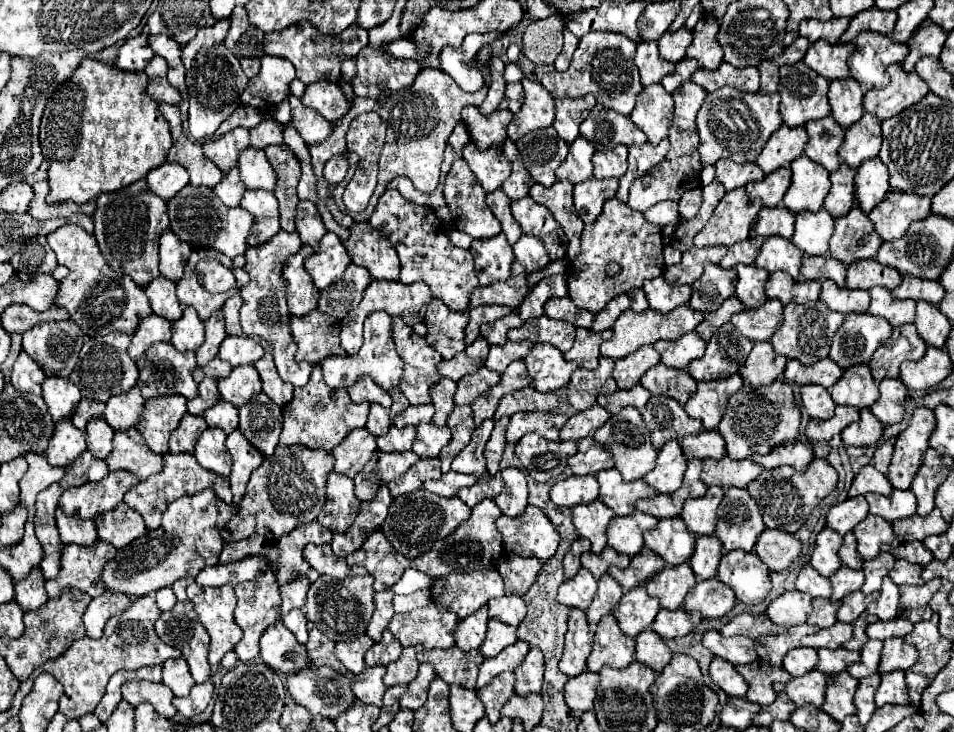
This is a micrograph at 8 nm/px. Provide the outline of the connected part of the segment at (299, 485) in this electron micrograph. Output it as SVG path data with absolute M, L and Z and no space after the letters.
M301 444L277 446L275 454L265 458L263 464L251 474L247 492L239 502L241 510L223 530L223 540L243 540L251 534L279 538L291 534L295 526L313 522L325 504L327 476L333 472L333 464L333 456L323 450L311 450Z

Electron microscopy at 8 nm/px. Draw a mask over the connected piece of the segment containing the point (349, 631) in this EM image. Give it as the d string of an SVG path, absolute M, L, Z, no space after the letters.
M353 566L347 576L347 582L319 576L309 588L305 616L333 642L349 642L351 638L357 638L365 632L367 622L373 614L373 594L373 576L363 566Z

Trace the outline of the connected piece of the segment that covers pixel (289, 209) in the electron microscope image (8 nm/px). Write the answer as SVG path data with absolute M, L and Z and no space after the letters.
M269 144L265 148L265 154L277 172L277 186L273 194L279 200L281 228L285 232L293 232L295 230L295 210L299 204L299 198L297 198L297 184L301 178L299 160L295 158L295 154L291 154L291 150L287 150L287 144Z

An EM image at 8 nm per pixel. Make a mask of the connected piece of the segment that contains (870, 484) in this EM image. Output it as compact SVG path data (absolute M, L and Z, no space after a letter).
M863 466L861 472L853 478L853 484L849 488L849 496L863 496L867 492L877 492L877 494L883 494L883 496L891 496L893 492L893 486L891 482L879 474L873 466Z

